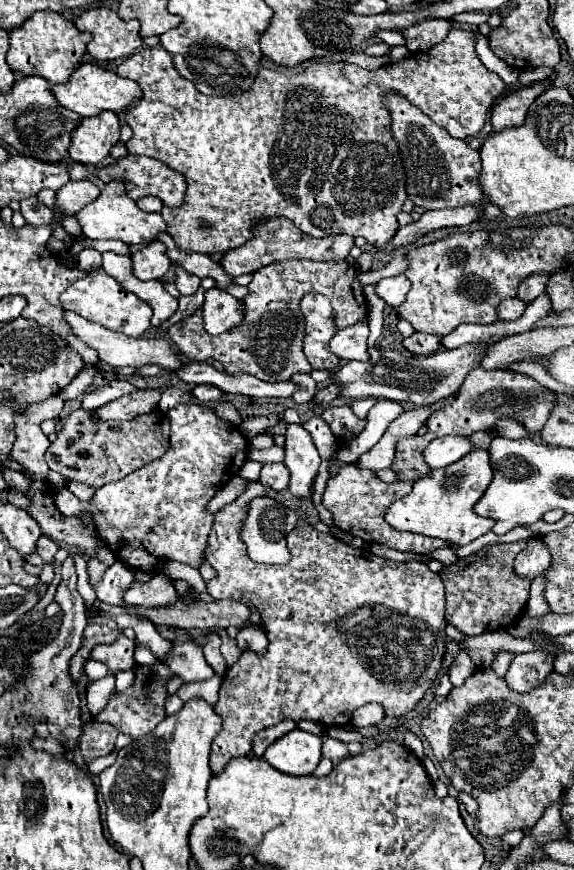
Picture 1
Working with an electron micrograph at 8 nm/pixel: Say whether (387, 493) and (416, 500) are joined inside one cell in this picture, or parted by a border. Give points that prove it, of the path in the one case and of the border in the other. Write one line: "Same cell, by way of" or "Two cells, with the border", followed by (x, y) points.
Two cells, with the border (413, 483), (412, 491), (388, 508), (384, 520), (396, 530), (437, 538), (446, 541), (447, 546)

